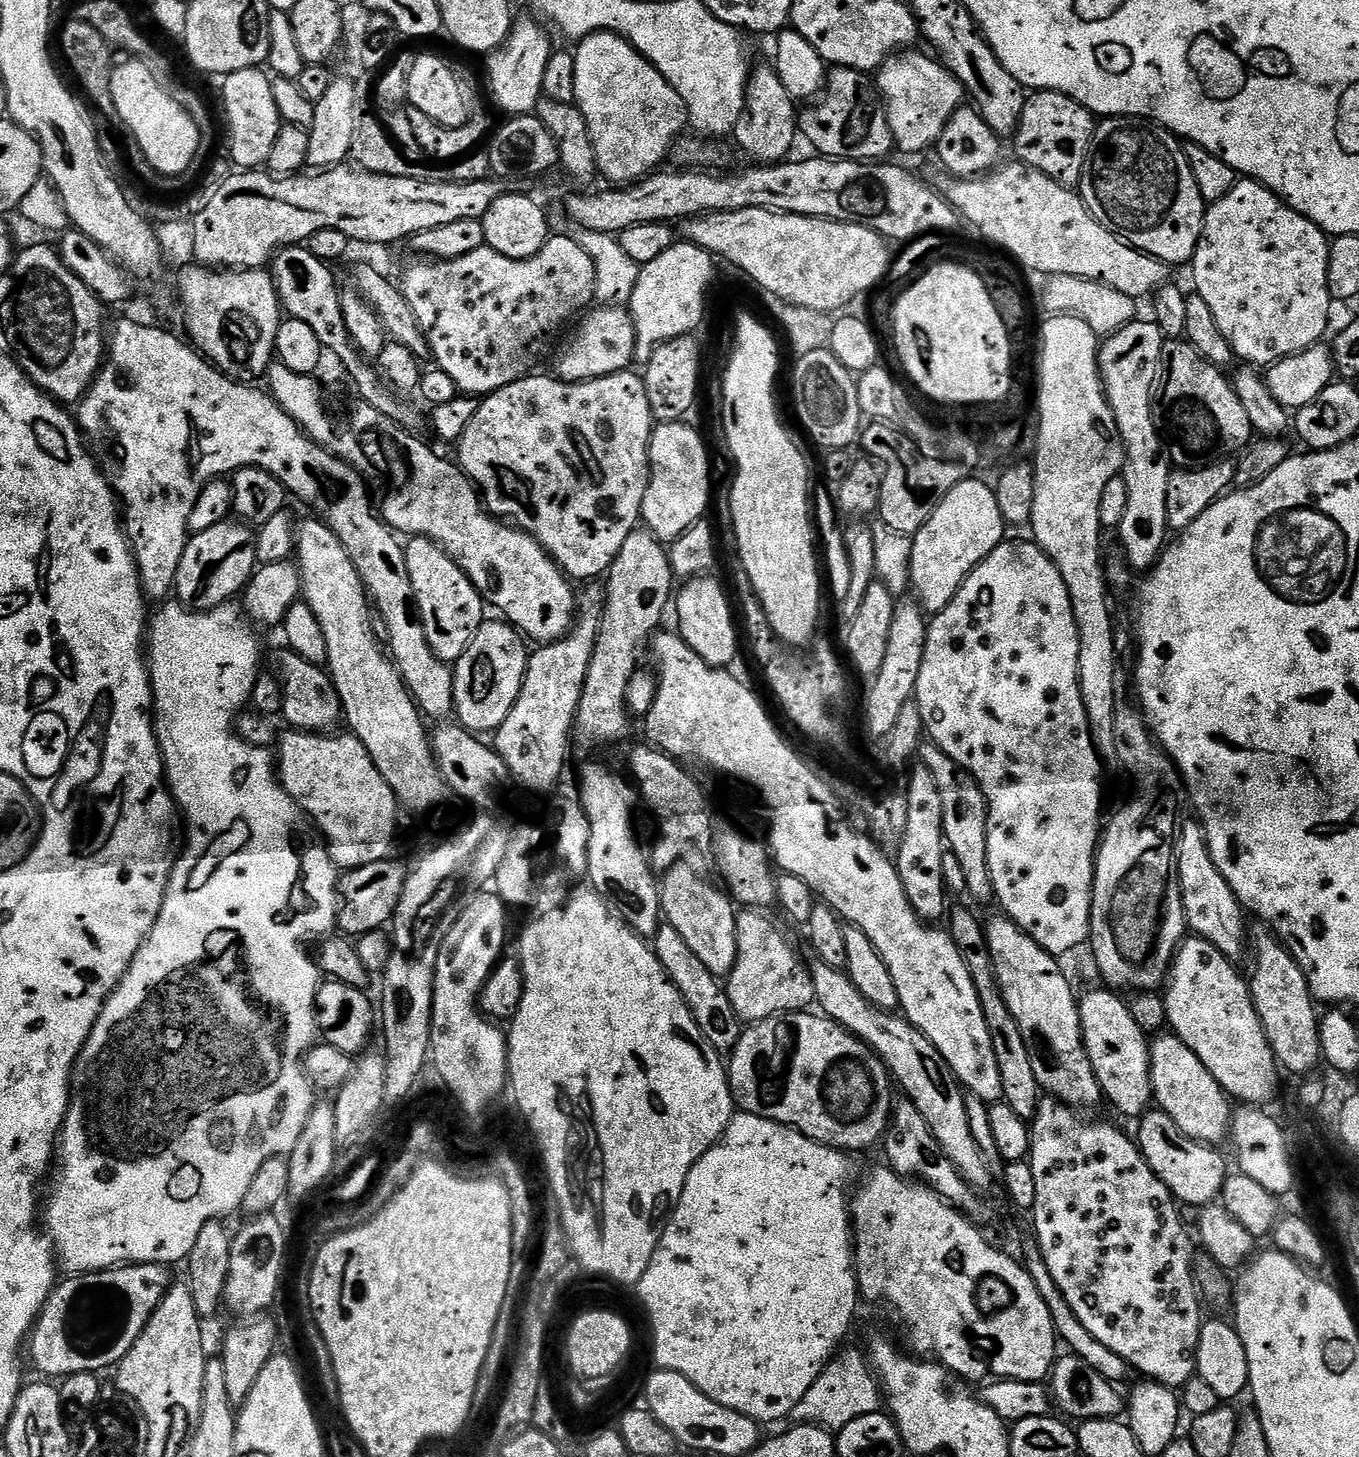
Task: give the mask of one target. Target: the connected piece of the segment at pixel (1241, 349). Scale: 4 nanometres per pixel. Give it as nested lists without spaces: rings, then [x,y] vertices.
[[[1237,179],[1234,190],[1205,211],[1204,229],[1190,263],[1192,280],[1196,283],[1194,292],[1210,306],[1218,330],[1222,330],[1233,353],[1239,359],[1241,356],[1245,365],[1274,366],[1279,360],[1307,352],[1321,343],[1334,307],[1326,282],[1329,243],[1329,237],[1317,224],[1298,214],[1256,180]]]

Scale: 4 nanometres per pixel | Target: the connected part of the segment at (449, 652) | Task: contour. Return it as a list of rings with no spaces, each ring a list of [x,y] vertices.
[[[413,536],[404,544],[404,553],[406,570],[410,570],[410,582],[414,586],[416,605],[422,618],[422,630],[426,630],[426,642],[439,660],[455,662],[460,659],[466,646],[470,646],[474,634],[478,634],[478,630],[484,625],[486,601],[470,582],[470,578],[466,578],[464,571],[434,541],[427,540],[425,536]]]

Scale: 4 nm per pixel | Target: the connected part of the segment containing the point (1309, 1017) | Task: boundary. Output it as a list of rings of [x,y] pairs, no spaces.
[[[1260,926],[1250,936],[1250,952],[1256,955],[1256,965],[1250,975],[1252,1001],[1258,1018],[1264,1027],[1266,1038],[1276,1056],[1277,1065],[1298,1078],[1315,1073],[1322,1064],[1320,1050],[1320,1021],[1318,1019],[1317,1001],[1308,989],[1308,979],[1288,949],[1280,942],[1279,936],[1267,927]]]

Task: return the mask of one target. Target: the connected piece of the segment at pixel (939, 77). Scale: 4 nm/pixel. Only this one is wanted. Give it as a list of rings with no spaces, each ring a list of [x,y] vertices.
[[[905,50],[891,56],[874,76],[875,87],[888,115],[892,143],[904,152],[924,152],[935,146],[942,130],[946,130],[966,100],[963,86],[950,69],[931,55],[923,56],[916,51]]]

